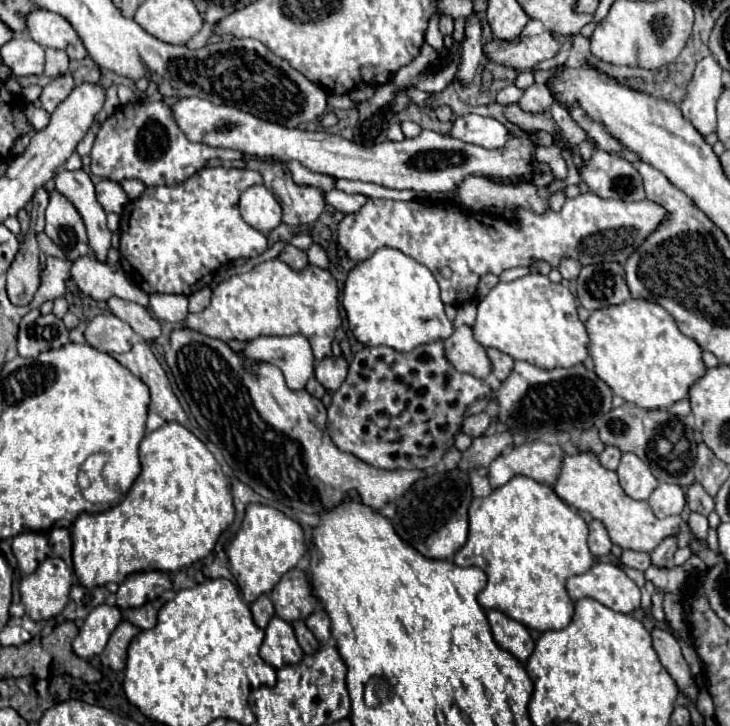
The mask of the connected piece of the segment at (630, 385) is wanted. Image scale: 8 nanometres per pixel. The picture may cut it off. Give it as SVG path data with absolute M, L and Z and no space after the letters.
M628 299L622 305L592 311L590 319L586 321L586 331L590 339L588 353L594 359L596 375L612 389L614 395L642 409L670 409L674 403L686 399L690 385L706 373L700 345L694 339L682 335L674 317L656 303Z

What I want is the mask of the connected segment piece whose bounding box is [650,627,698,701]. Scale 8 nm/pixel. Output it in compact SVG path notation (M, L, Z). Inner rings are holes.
M654 627L650 633L652 633L652 641L654 641L654 651L658 653L662 665L676 679L680 691L684 691L692 701L696 701L698 687L694 685L694 679L682 657L680 643L676 641L676 637L668 629L660 629L660 627Z

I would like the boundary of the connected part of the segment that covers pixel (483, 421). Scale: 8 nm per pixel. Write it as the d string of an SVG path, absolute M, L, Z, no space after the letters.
M482 411L482 413L478 413L478 415L466 417L462 431L464 431L466 435L470 435L470 437L480 437L480 435L488 429L488 425L490 425L490 415Z

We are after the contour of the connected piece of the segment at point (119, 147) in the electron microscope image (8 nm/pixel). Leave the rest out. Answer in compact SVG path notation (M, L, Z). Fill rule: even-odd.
M136 101L120 107L112 117L108 117L92 147L92 173L104 179L140 179L146 185L176 185L184 183L196 171L200 171L208 159L242 159L244 153L234 149L214 149L202 143L192 143L186 139L178 123L174 121L172 107L160 101Z

